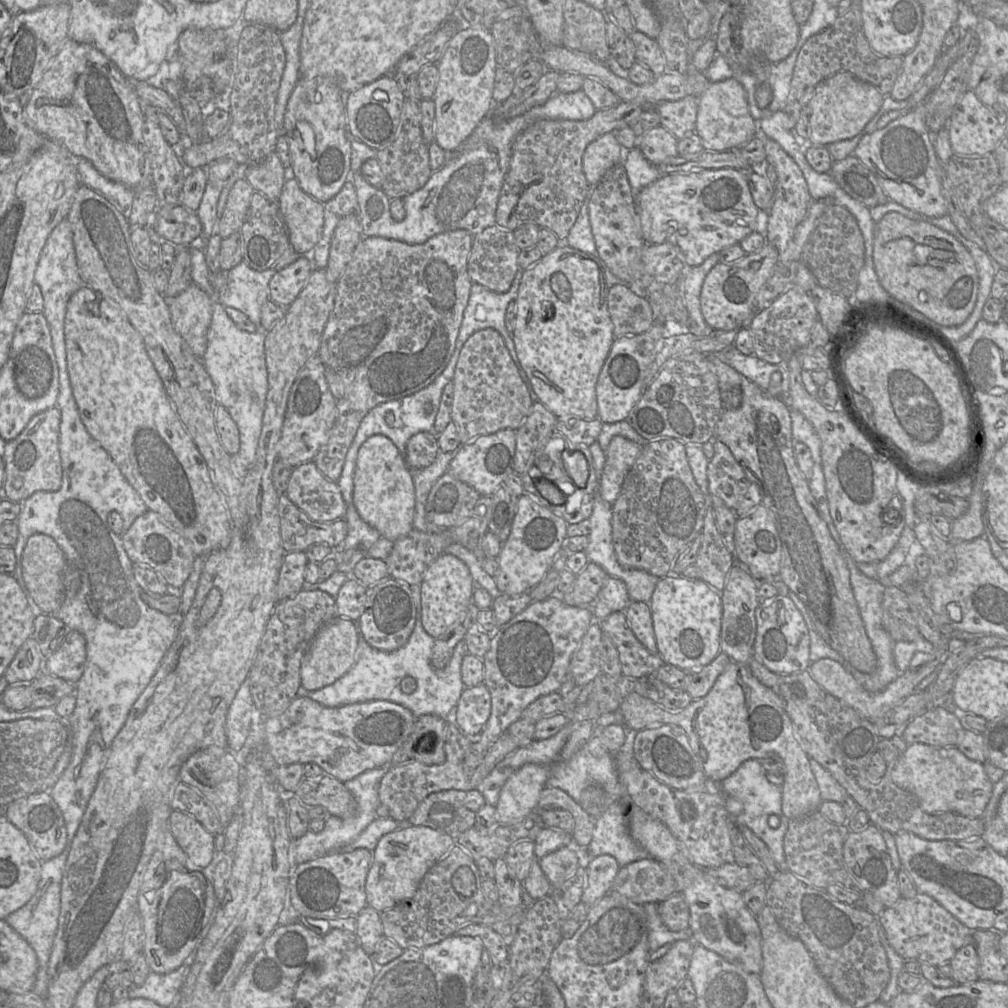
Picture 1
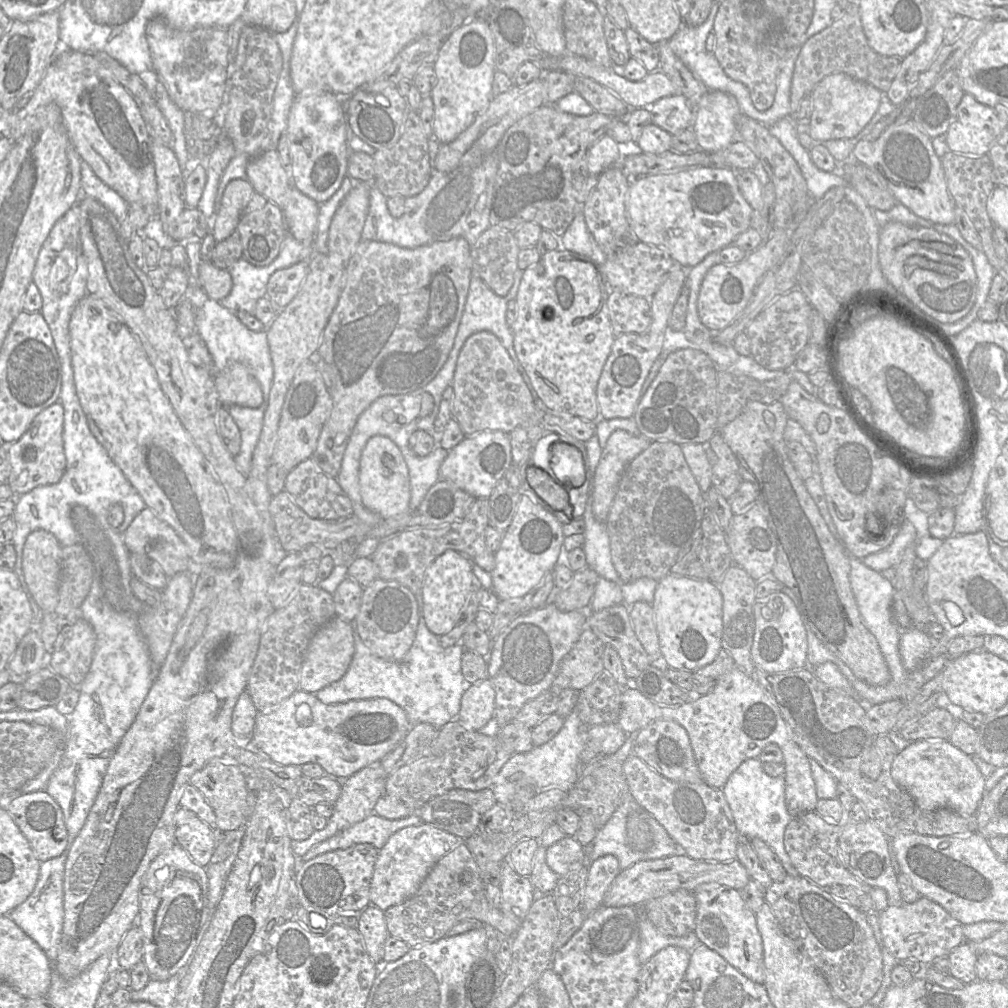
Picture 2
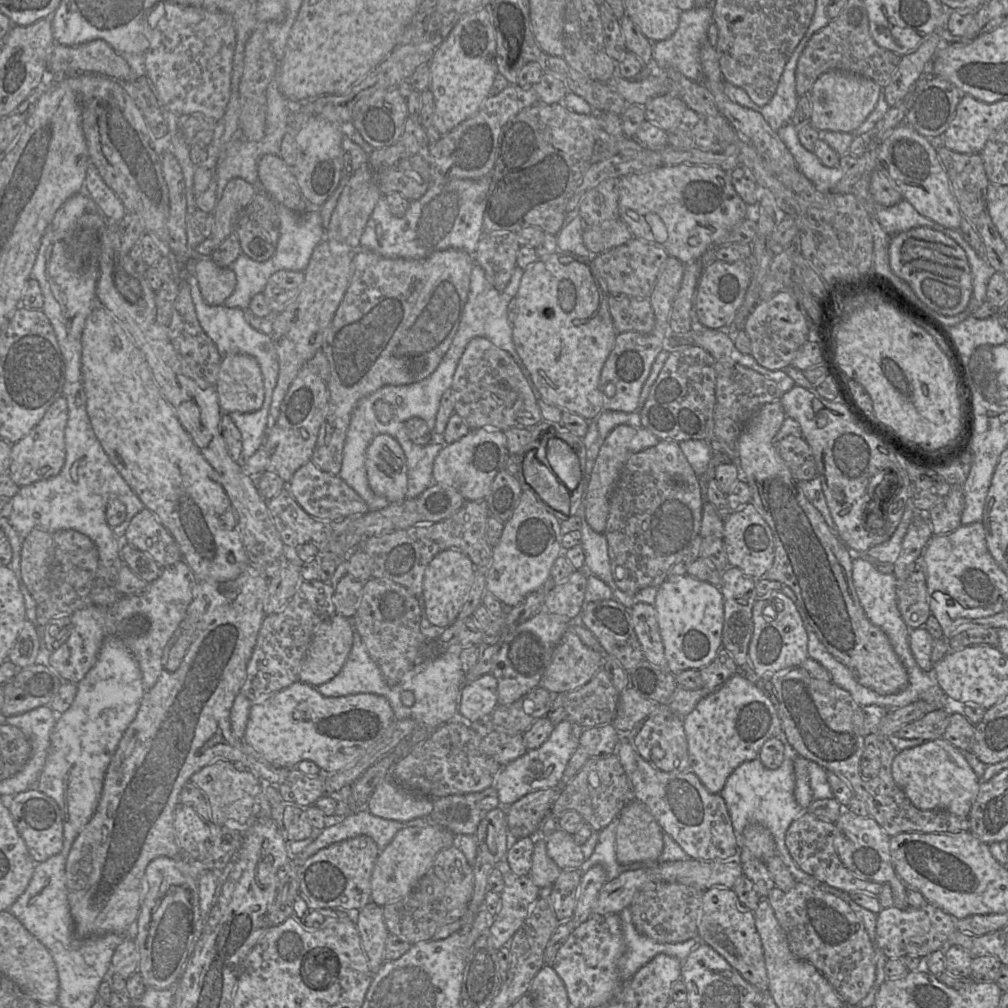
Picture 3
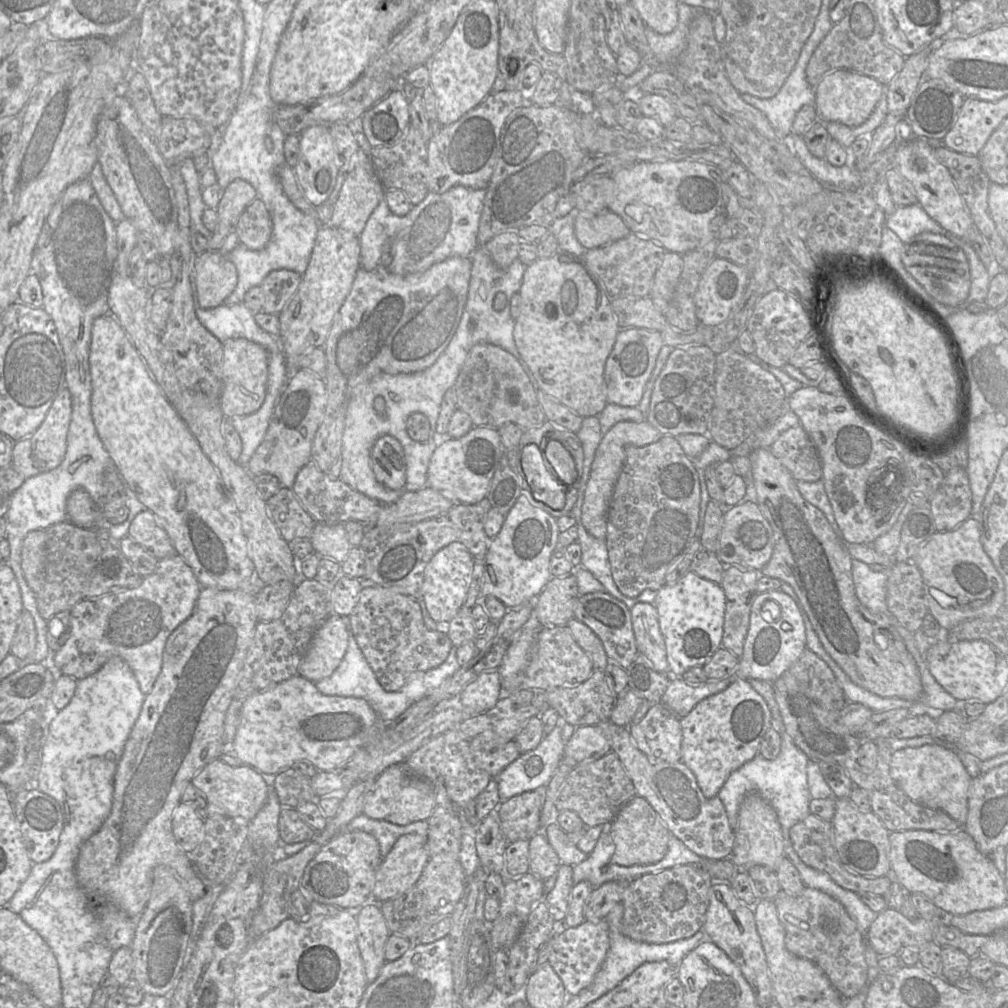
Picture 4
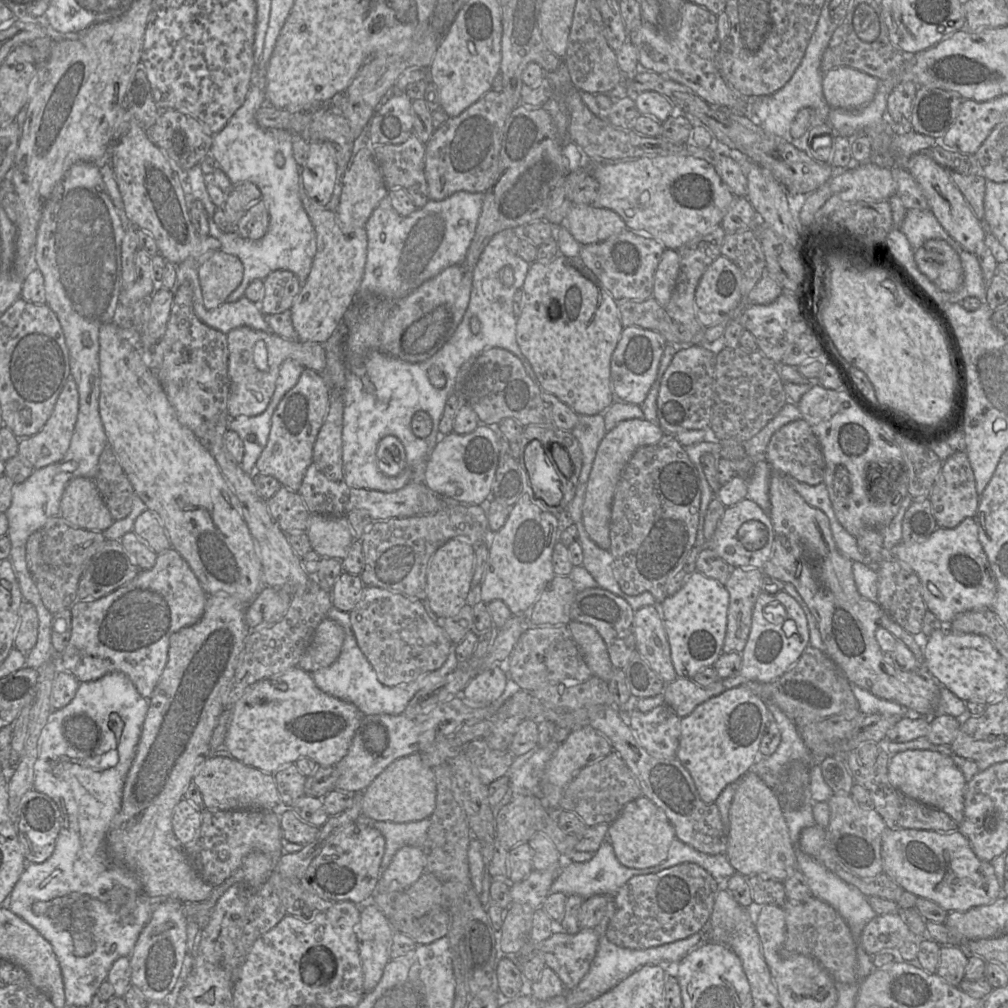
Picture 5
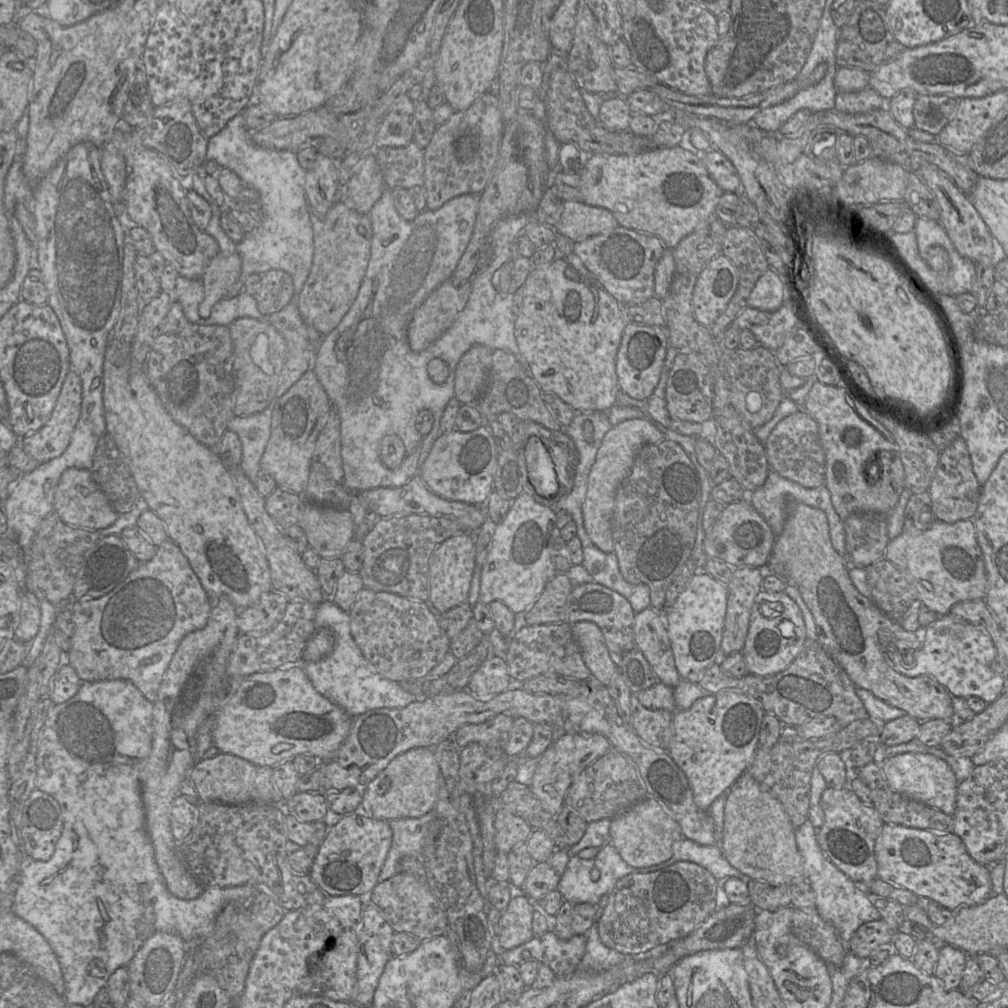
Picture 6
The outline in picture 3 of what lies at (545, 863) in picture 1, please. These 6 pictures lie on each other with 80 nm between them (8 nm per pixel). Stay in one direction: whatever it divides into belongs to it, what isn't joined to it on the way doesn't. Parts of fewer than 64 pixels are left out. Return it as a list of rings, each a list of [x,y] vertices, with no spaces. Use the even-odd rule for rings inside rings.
[[[561,828],[546,838],[546,849],[561,870],[579,869],[585,861],[581,846],[575,842],[573,835]]]

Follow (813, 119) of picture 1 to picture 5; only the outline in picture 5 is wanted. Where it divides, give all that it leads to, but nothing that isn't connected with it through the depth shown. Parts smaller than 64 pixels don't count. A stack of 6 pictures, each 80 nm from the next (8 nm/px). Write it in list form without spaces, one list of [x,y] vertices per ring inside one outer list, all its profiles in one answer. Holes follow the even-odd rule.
[[[849,66],[828,70],[822,79],[822,91],[829,107],[857,109],[868,104],[878,90],[880,80]]]

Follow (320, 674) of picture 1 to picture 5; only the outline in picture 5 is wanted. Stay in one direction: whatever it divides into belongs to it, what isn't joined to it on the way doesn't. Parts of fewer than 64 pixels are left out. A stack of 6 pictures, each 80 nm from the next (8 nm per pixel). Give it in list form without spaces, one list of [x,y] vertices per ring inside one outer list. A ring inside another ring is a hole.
[[[325,618],[316,628],[298,666],[308,673],[332,665],[340,655],[345,632],[336,621]]]

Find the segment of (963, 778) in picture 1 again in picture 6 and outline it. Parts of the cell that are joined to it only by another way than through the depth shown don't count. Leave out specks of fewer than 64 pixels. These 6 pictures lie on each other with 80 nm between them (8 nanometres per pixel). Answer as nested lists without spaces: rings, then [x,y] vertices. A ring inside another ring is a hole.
[[[925,753],[897,754],[882,762],[882,771],[889,786],[897,793],[953,816],[958,781],[943,759]]]

